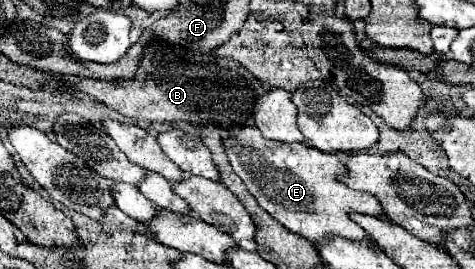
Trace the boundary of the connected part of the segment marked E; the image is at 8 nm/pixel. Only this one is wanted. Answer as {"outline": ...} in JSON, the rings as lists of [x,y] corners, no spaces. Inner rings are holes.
{"outline":[[[232,127],[228,129],[228,139],[222,139],[222,143],[232,171],[244,181],[258,205],[276,217],[288,231],[294,231],[312,243],[324,243],[328,235],[372,243],[348,217],[348,211],[354,209],[358,213],[380,217],[382,207],[372,193],[354,191],[338,181],[338,175],[344,175],[346,169],[336,155],[322,153],[308,143],[264,139],[256,127]]]}

